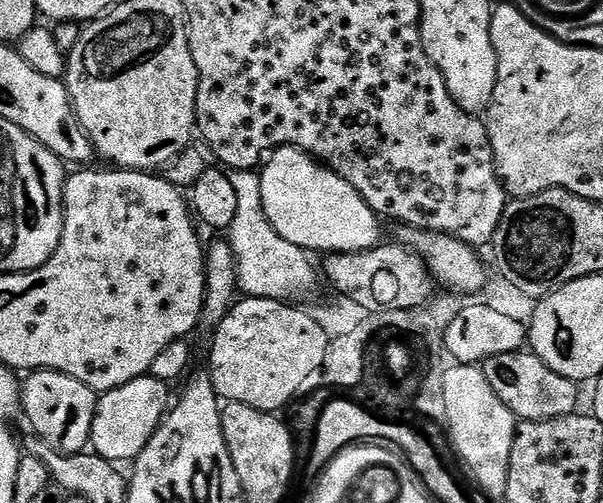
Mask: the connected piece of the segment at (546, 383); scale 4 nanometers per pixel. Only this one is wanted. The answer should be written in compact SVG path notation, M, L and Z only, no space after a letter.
M515 351L512 355L488 359L482 364L482 370L486 381L490 381L490 389L502 397L502 405L510 408L517 420L546 421L577 414L581 388L562 377L562 373L554 373L537 355Z

